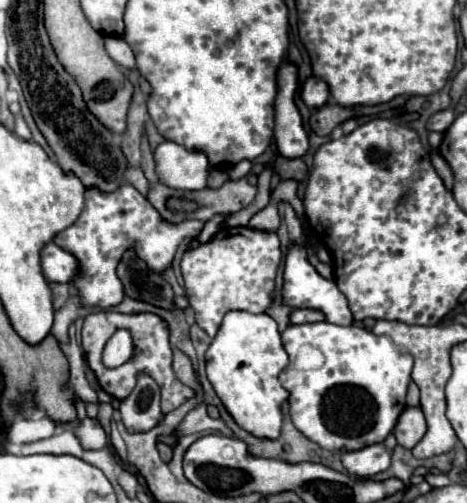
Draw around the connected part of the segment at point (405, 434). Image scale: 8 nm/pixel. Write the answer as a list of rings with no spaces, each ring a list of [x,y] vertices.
[[[407,407],[401,413],[399,423],[395,427],[397,443],[405,449],[413,449],[423,439],[425,433],[427,433],[427,421],[423,411],[419,407]]]

